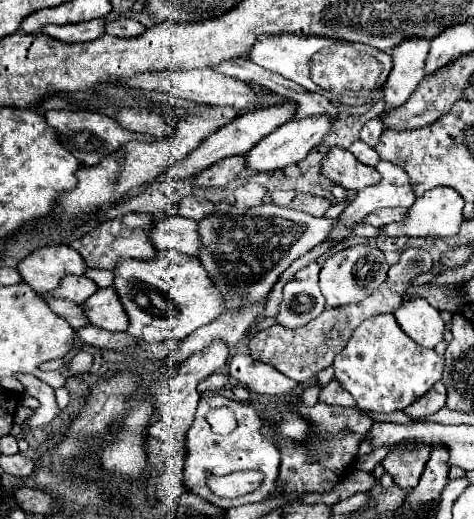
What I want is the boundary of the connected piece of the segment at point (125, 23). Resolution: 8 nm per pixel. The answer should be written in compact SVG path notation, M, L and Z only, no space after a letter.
M121 17L113 23L107 23L105 33L113 35L113 37L121 37L121 39L131 39L131 37L141 37L145 33L145 27L135 19Z

